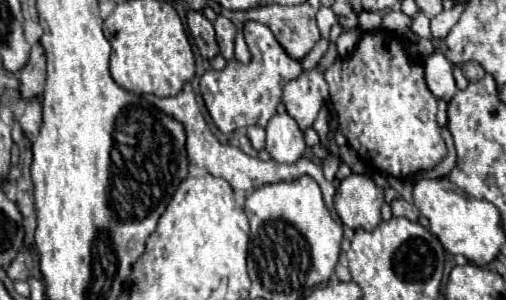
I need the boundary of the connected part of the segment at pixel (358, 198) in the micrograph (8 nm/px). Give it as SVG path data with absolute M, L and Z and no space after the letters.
M351 174L337 188L335 210L345 226L373 230L381 222L383 200L383 190L369 176Z

